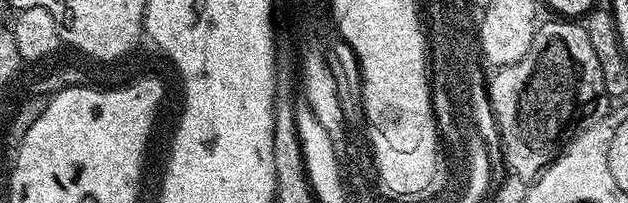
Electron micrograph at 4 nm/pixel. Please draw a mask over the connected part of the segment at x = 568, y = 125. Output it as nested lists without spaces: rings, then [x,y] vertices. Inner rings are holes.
[[[554,19],[548,25],[540,24],[535,31],[535,38],[529,47],[529,51],[525,51],[525,55],[521,55],[521,59],[517,59],[515,65],[504,65],[496,68],[495,73],[490,74],[489,84],[487,85],[487,95],[490,98],[491,110],[498,115],[499,133],[501,143],[503,144],[503,163],[509,170],[510,176],[520,177],[525,182],[532,182],[556,157],[559,156],[561,150],[586,126],[588,123],[594,122],[600,116],[599,100],[607,97],[605,91],[605,79],[601,79],[601,63],[597,60],[597,51],[593,51],[593,43],[589,43],[589,35],[587,34],[586,24],[580,23],[575,19]]]

